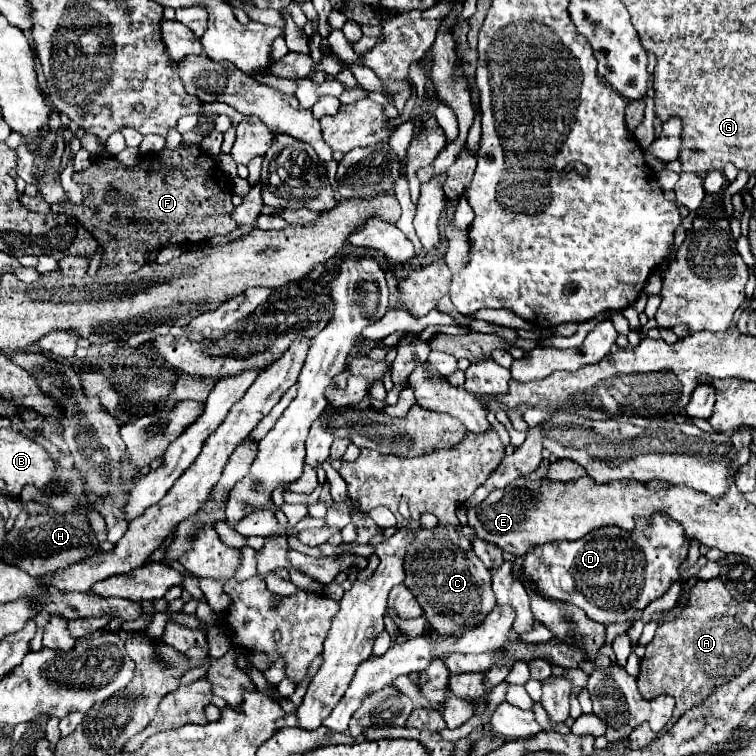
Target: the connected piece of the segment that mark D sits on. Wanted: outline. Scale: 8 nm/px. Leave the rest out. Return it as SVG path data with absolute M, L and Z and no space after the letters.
M656 513L648 527L644 519L638 519L638 527L632 533L606 527L578 541L534 547L524 555L522 567L542 595L584 609L584 613L598 623L624 623L634 611L662 597L666 589L680 579L678 565L686 559L688 545L690 541L684 539L684 529L674 519Z

